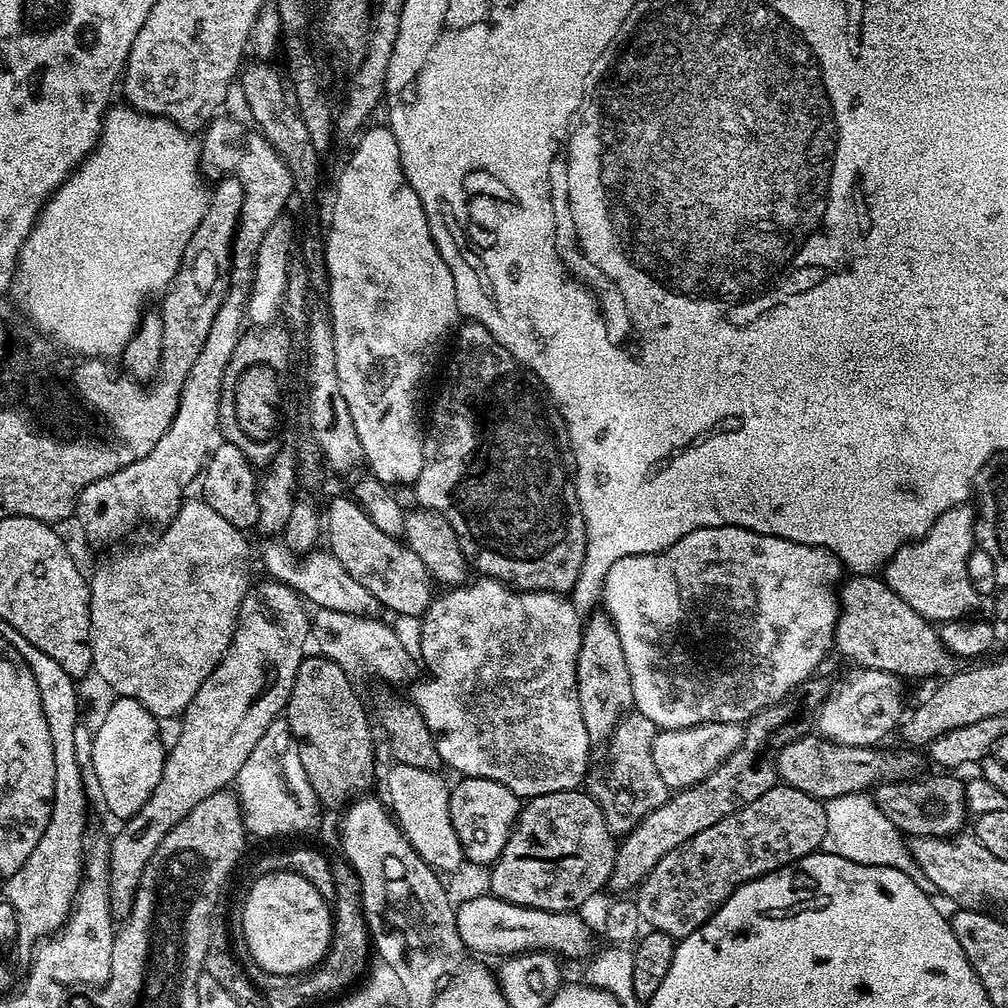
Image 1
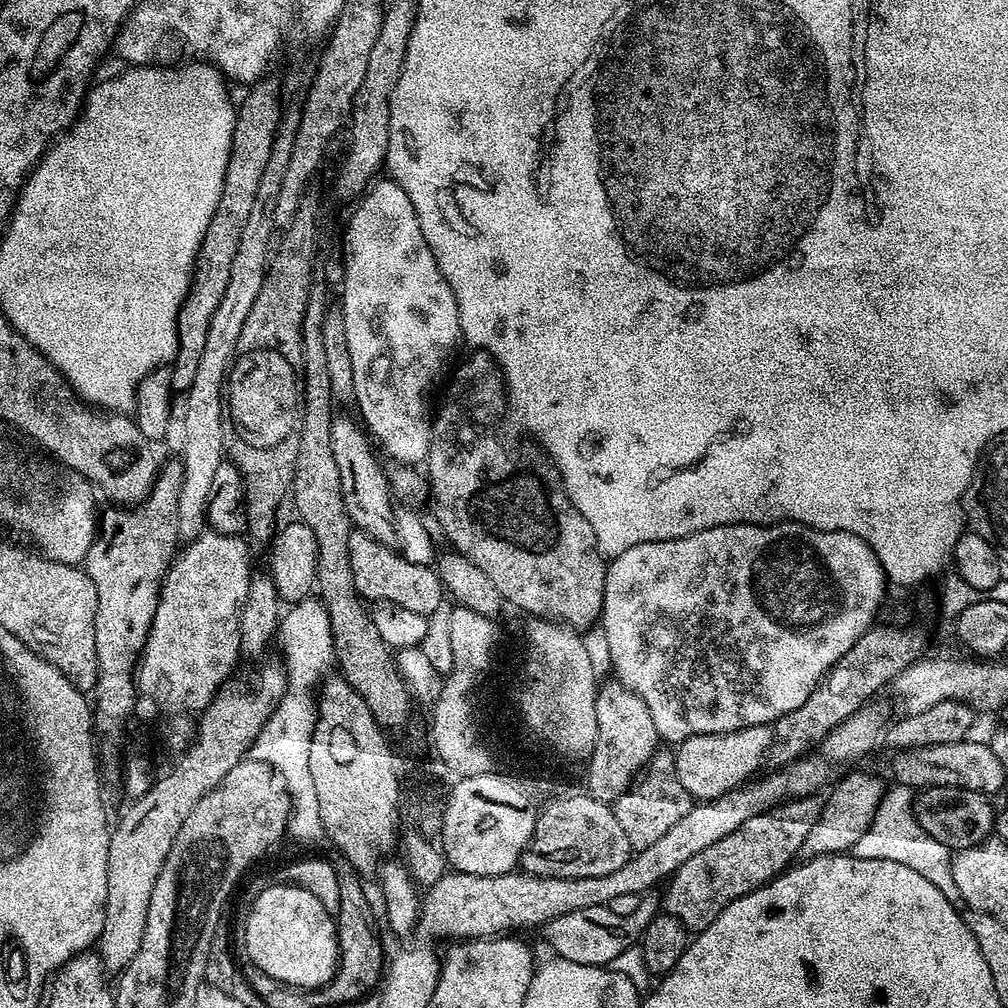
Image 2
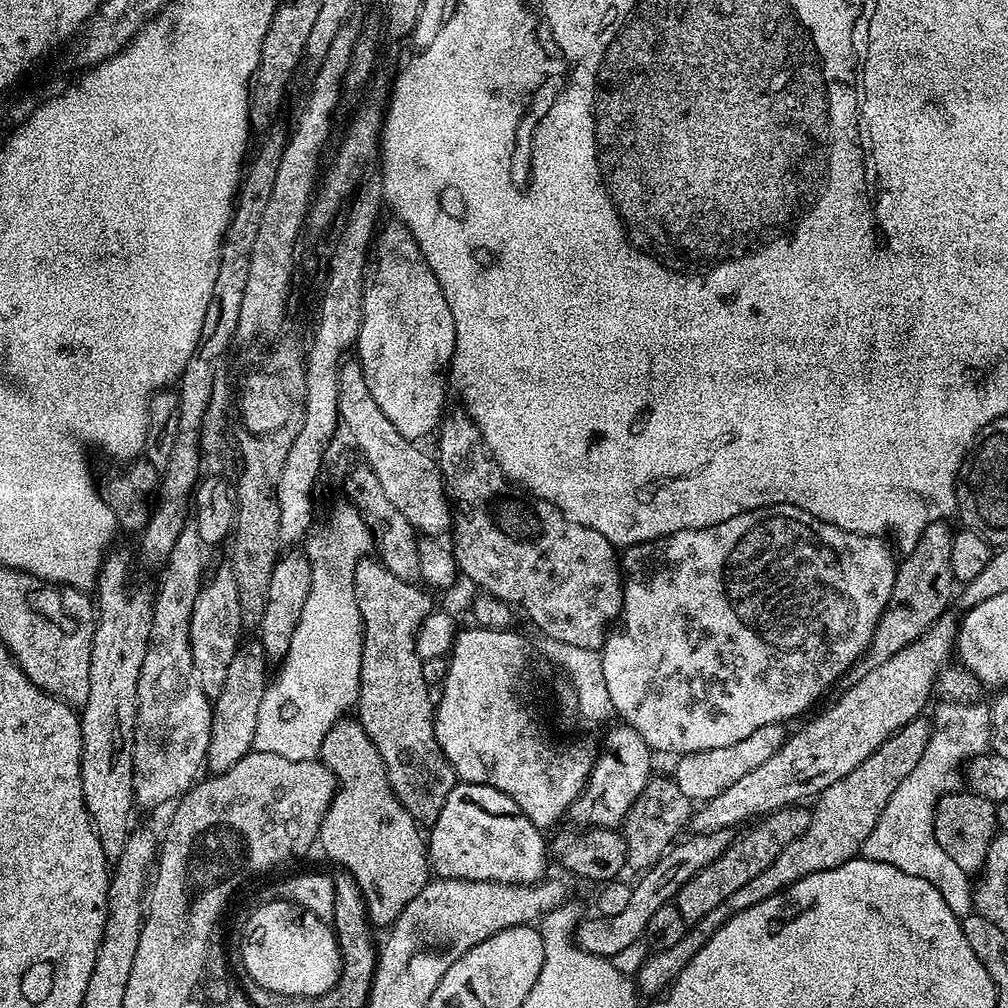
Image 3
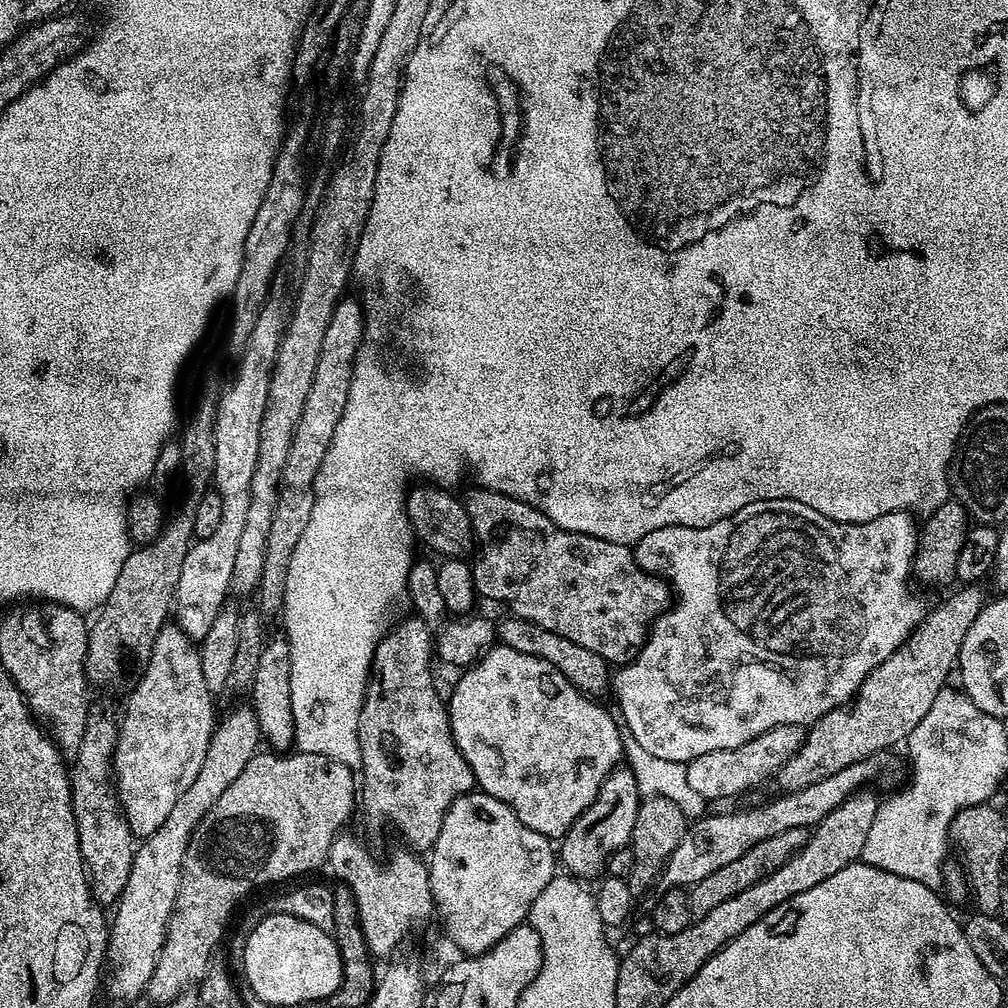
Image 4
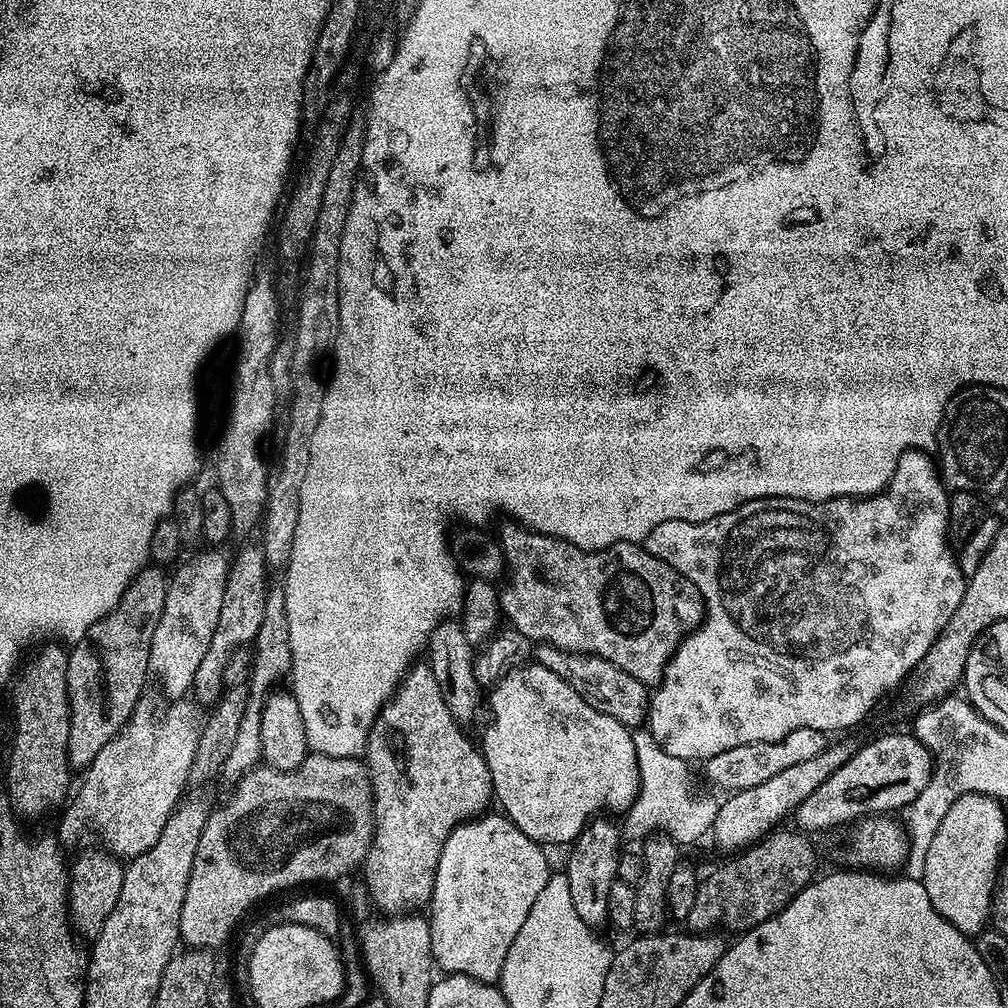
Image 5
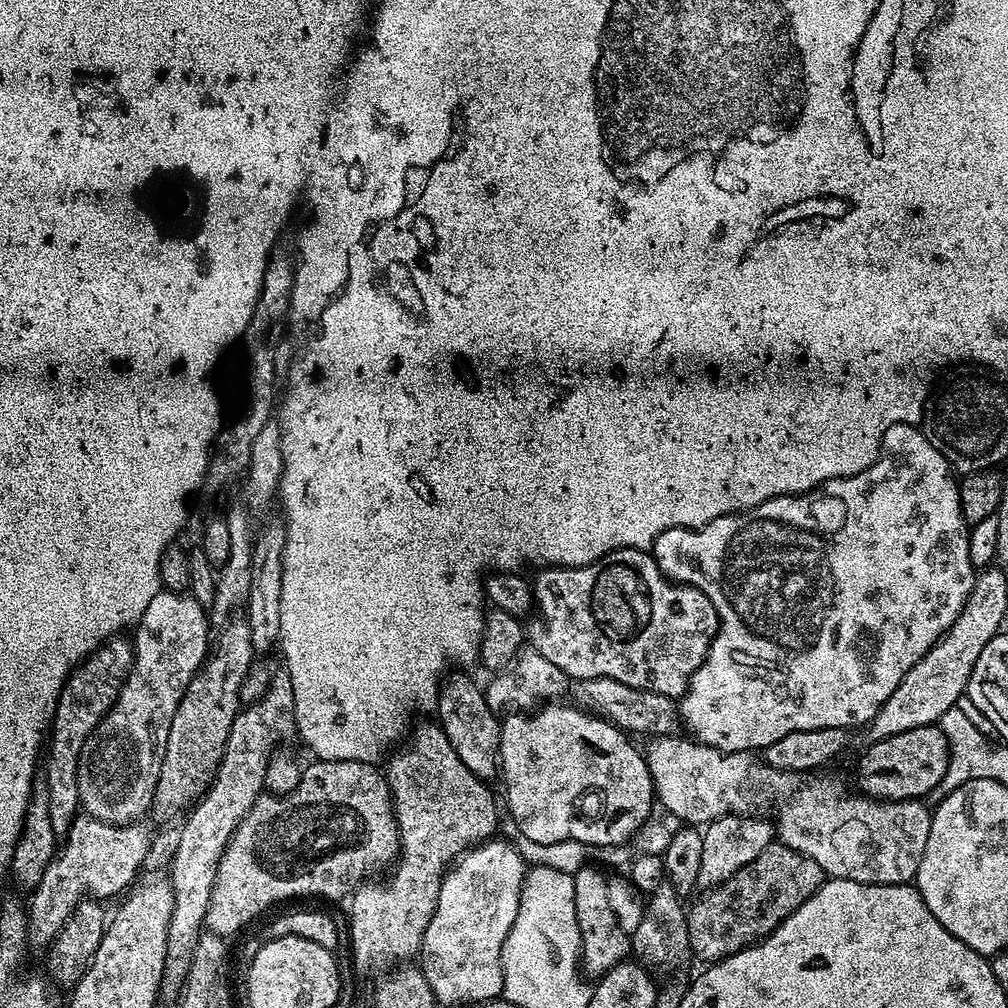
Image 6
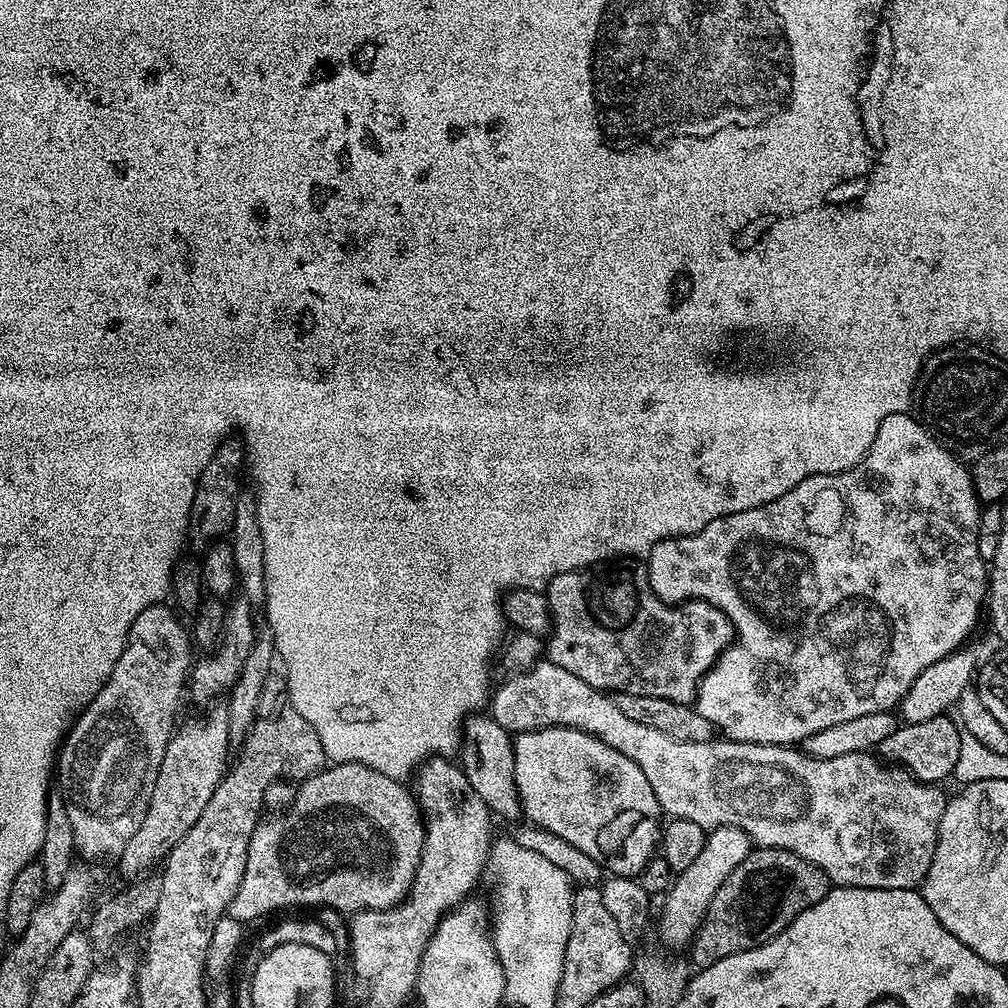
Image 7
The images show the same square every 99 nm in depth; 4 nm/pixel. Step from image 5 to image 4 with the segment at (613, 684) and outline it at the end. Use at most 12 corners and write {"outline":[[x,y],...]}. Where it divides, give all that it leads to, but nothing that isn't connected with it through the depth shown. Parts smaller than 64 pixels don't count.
{"outline":[[520,616],[496,624],[499,643],[550,662],[589,697],[609,691],[594,650]]}

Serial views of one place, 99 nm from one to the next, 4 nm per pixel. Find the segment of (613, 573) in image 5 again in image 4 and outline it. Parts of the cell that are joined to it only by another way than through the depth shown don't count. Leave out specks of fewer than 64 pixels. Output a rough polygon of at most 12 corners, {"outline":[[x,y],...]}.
{"outline":[[503,497],[477,593],[609,665],[667,612],[629,545]]}

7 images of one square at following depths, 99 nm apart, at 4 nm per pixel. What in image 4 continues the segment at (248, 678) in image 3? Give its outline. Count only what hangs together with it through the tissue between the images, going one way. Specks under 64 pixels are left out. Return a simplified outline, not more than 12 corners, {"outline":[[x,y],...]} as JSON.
{"outline":[[254,710],[219,717],[206,762],[132,853],[108,930],[106,988],[156,969],[198,822],[246,770]]}

